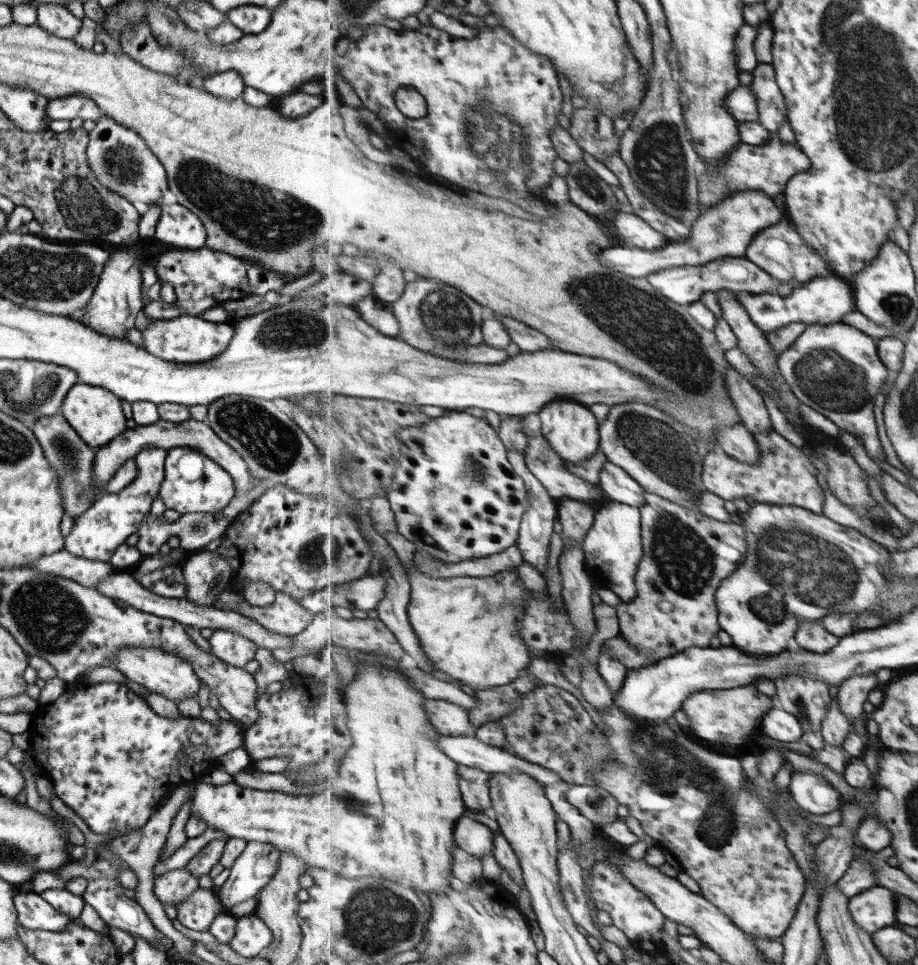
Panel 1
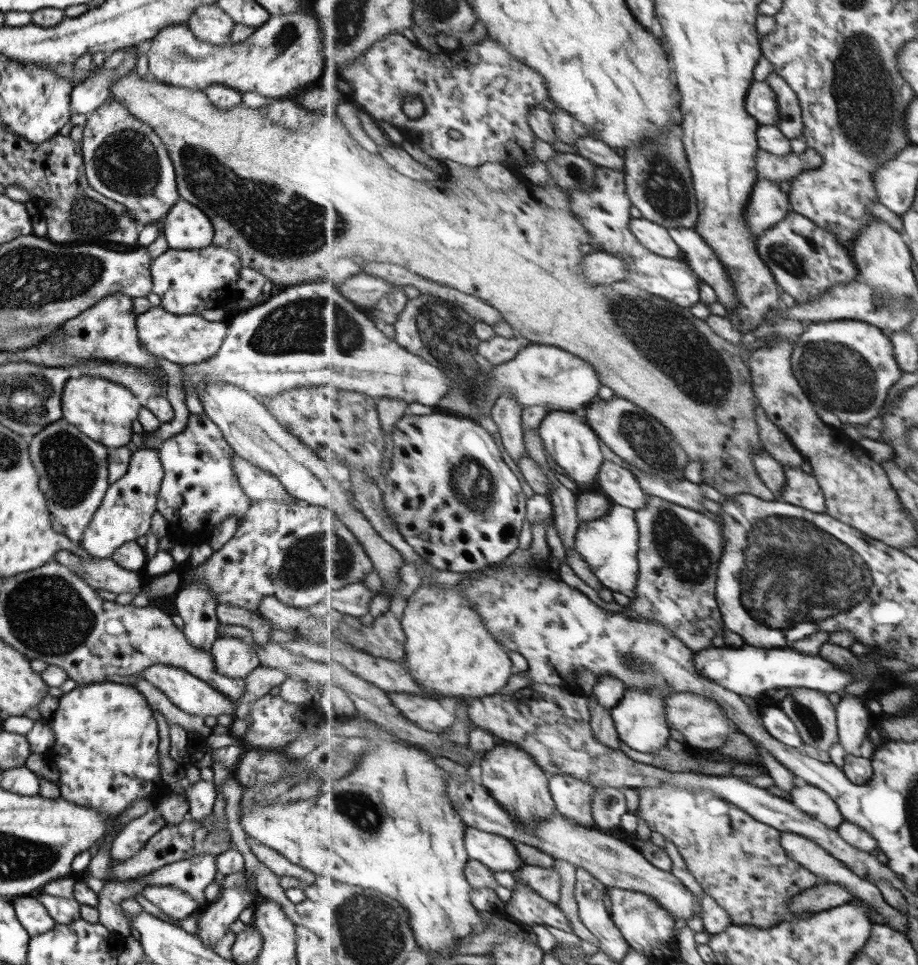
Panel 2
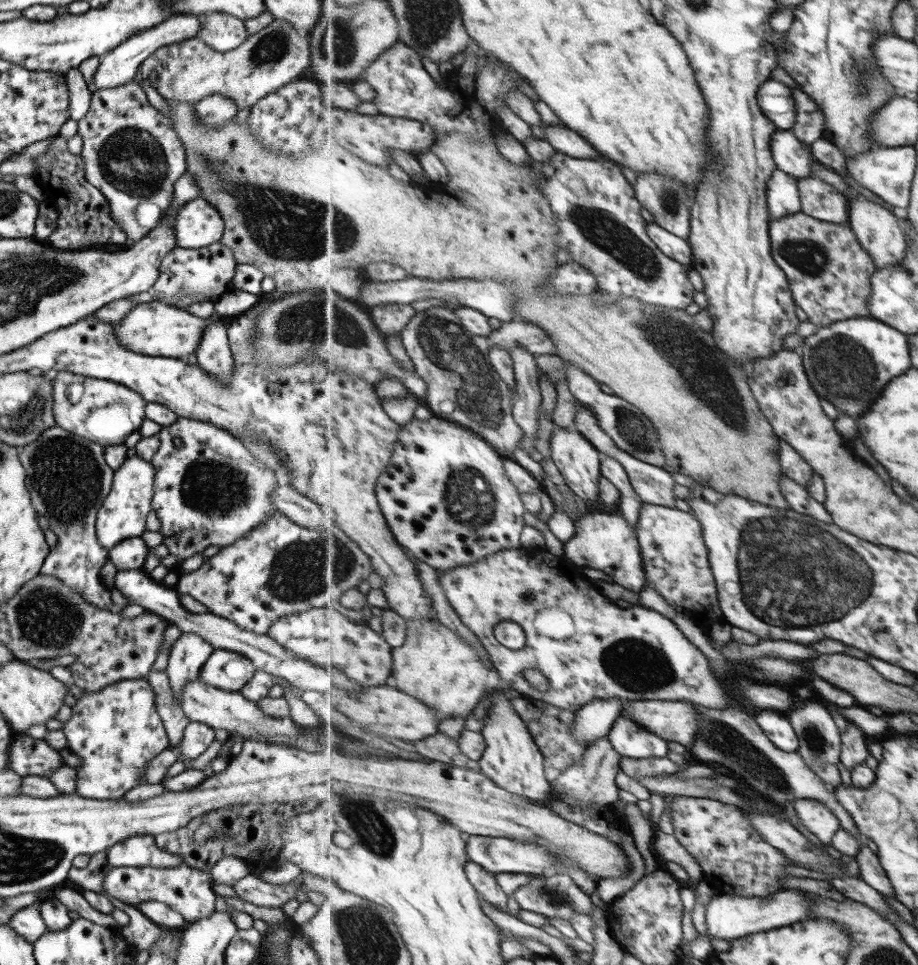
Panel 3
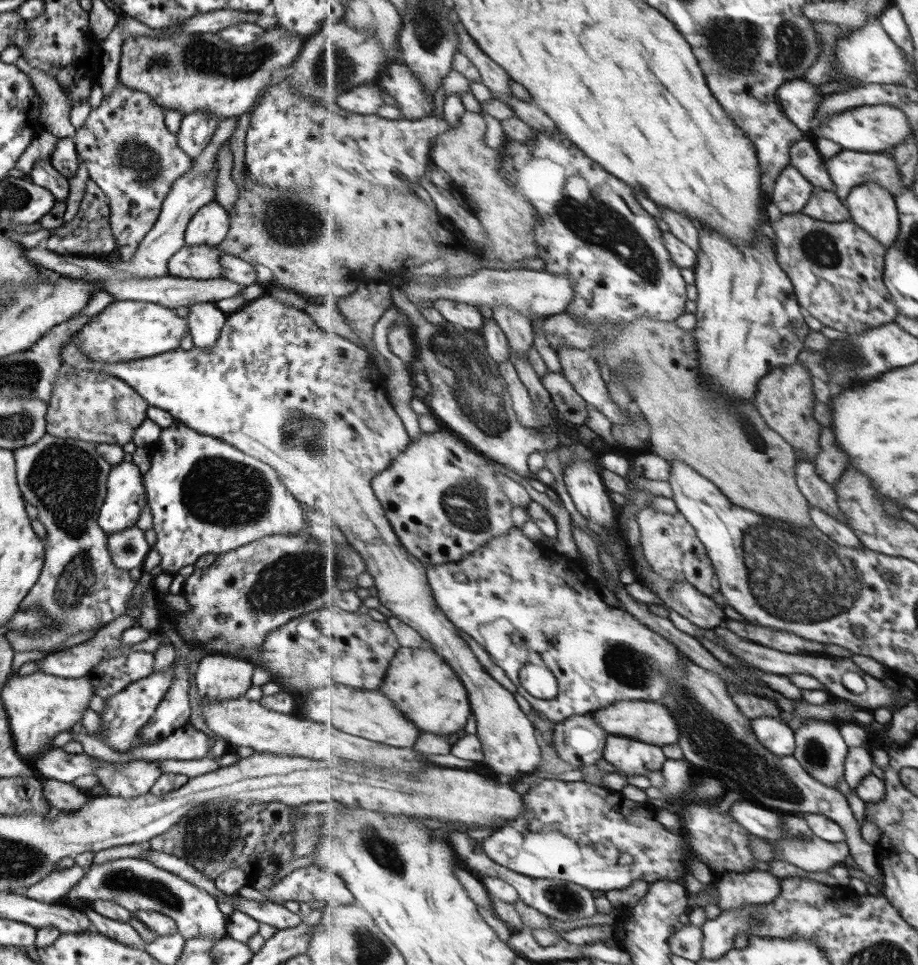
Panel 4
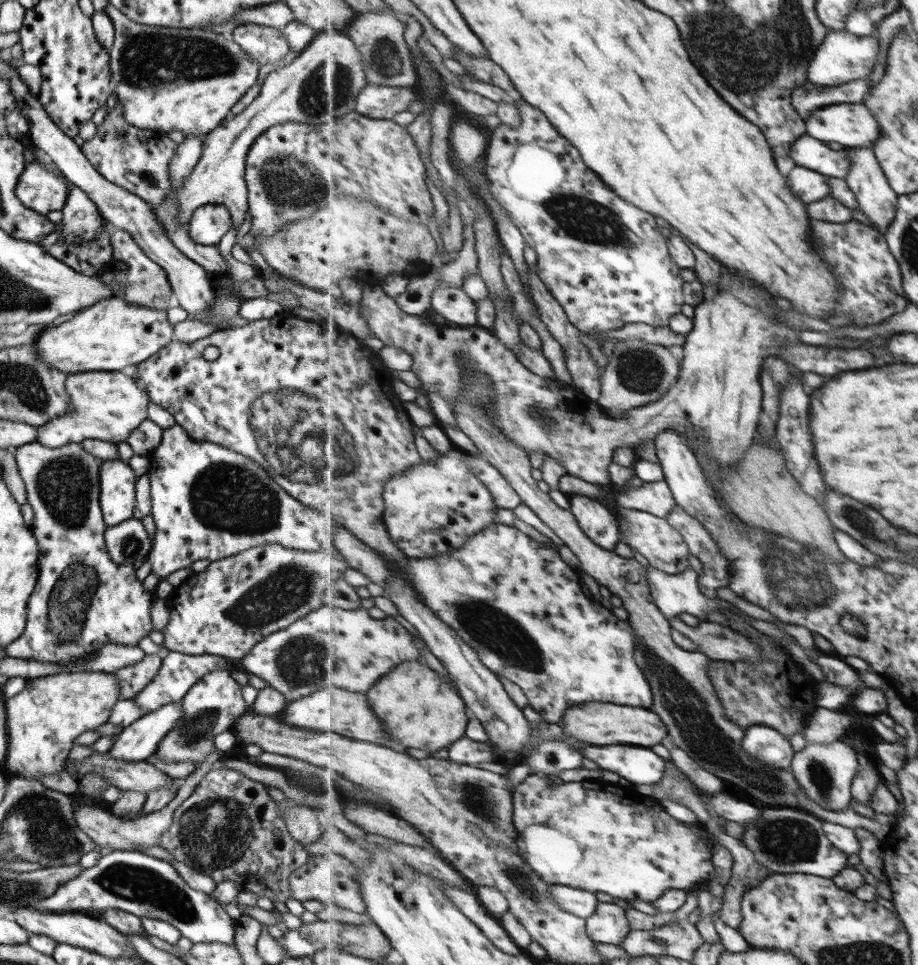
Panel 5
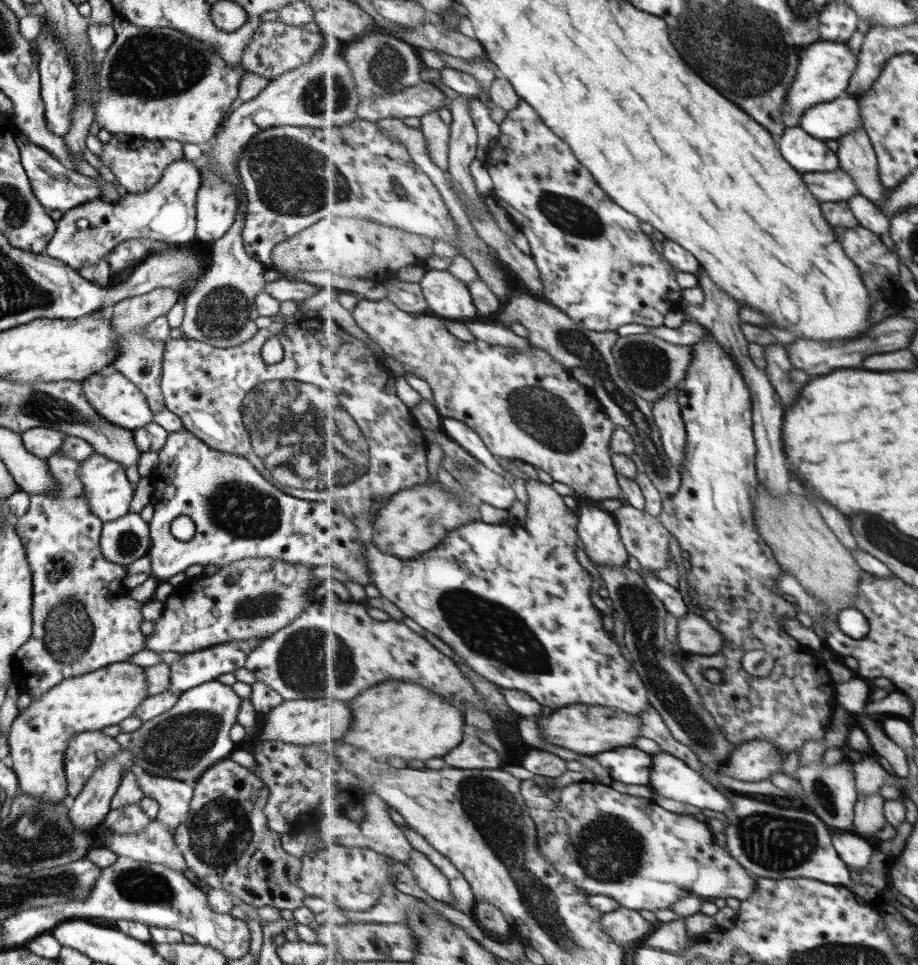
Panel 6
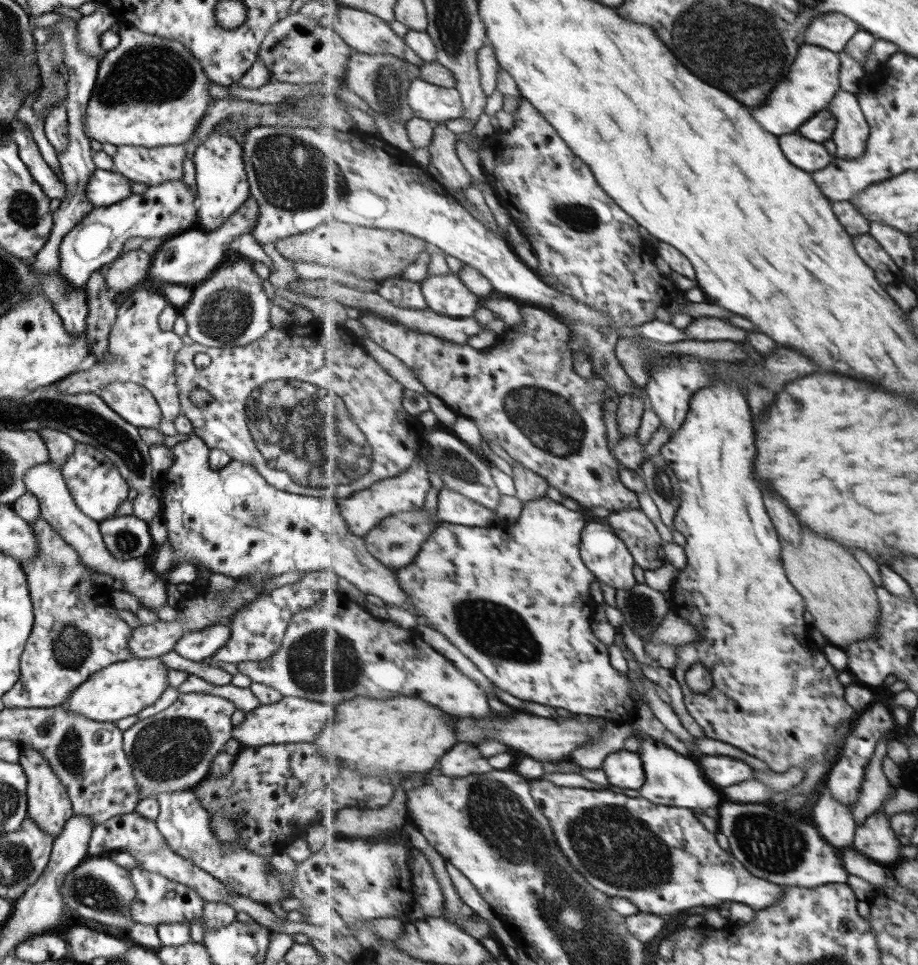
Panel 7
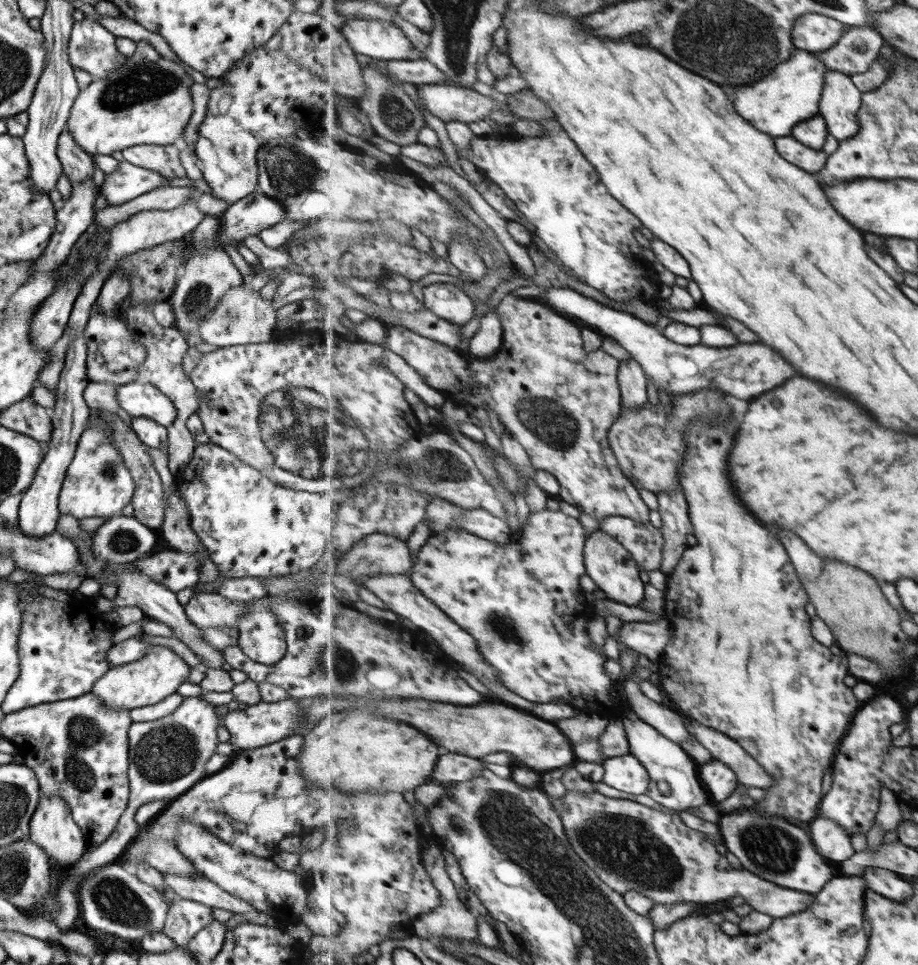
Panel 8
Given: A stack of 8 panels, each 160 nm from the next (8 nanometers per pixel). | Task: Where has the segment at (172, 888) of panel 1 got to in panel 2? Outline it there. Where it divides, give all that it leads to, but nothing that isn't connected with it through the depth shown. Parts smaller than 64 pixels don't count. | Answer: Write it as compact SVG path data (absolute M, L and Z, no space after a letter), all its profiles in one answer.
M164 884L143 887L140 894L165 916L177 921L198 908L198 904L186 892Z

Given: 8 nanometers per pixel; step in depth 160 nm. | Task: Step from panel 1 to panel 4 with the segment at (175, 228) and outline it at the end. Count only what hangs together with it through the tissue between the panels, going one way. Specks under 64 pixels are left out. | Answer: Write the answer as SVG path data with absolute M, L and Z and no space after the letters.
M211 201L203 205L187 223L183 234L184 245L219 247L227 235L229 221L227 211L219 203Z

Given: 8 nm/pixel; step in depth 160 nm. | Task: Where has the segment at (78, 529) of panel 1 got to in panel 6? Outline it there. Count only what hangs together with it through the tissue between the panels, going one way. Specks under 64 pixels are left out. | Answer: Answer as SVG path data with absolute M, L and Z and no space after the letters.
M93 453L80 461L80 467L77 467L77 470L76 475L82 484L83 496L93 516L104 523L128 513L135 486L127 481L124 468L118 462Z

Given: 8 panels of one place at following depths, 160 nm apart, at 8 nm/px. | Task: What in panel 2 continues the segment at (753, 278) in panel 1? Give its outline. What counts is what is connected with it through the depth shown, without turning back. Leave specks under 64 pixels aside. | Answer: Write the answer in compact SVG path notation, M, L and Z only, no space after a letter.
M597 166L596 186L590 191L580 188L565 189L565 195L569 200L572 212L591 232L590 245L593 251L605 251L616 253L628 261L630 277L629 282L646 290L649 294L661 296L678 304L678 307L690 307L701 300L701 285L705 283L700 280L696 272L682 259L669 258L645 248L637 236L633 234L630 223L632 203L628 193L626 174L617 172L606 167Z

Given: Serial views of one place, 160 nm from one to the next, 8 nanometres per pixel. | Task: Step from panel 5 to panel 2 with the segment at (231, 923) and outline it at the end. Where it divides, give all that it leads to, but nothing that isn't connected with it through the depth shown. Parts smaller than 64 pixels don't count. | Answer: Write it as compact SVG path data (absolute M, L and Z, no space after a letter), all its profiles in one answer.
M201 852L199 855L172 864L165 864L148 873L143 873L135 881L141 881L147 887L161 884L172 886L186 892L197 904L203 908L210 904L203 895L205 886L213 881L216 865L213 854Z

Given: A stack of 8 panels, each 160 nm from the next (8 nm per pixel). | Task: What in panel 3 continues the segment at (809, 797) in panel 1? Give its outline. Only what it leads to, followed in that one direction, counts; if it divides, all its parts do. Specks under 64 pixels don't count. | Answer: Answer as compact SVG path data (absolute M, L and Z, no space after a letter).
M802 798L793 804L797 816L814 833L821 843L832 845L836 834L842 829L841 821L824 802Z

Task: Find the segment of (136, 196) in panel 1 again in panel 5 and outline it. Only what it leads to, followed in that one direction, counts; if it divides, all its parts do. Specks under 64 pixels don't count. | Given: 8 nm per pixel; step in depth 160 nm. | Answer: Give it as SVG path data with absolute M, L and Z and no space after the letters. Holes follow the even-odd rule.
M115 104L115 107L107 112L101 125L96 126L95 135L89 141L84 141L79 150L101 178L141 197L151 209L158 207L171 184L169 160L176 150L175 142L163 132L137 129L127 124L121 112L121 105ZM115 229L110 235L109 243L112 251L112 261L119 260L126 266L126 270L122 273L126 282L124 292L121 294L124 301L127 304L137 304L143 308L157 308L166 311L174 303L170 284L166 279L166 272L147 258L125 231Z

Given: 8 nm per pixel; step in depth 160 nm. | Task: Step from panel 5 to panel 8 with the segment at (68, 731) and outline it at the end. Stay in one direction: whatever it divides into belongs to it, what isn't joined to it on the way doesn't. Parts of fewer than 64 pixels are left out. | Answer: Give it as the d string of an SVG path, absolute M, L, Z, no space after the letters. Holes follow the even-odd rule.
M155 646L140 660L125 665L115 665L98 678L91 687L93 693L105 708L111 710L133 710L149 706L175 693L179 684L186 682L190 667L169 648ZM40 792L37 806L29 819L28 839L45 852L51 866L59 865L59 867L68 868L80 859L86 847L81 829L73 822L69 809L60 796Z

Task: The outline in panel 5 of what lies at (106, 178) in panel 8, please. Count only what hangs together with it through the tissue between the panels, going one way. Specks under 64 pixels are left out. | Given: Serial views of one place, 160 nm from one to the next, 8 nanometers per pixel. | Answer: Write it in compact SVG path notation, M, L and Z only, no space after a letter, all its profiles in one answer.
M29 162L17 179L15 196L24 207L39 214L61 210L68 195L70 183L59 173L45 170L37 162Z

